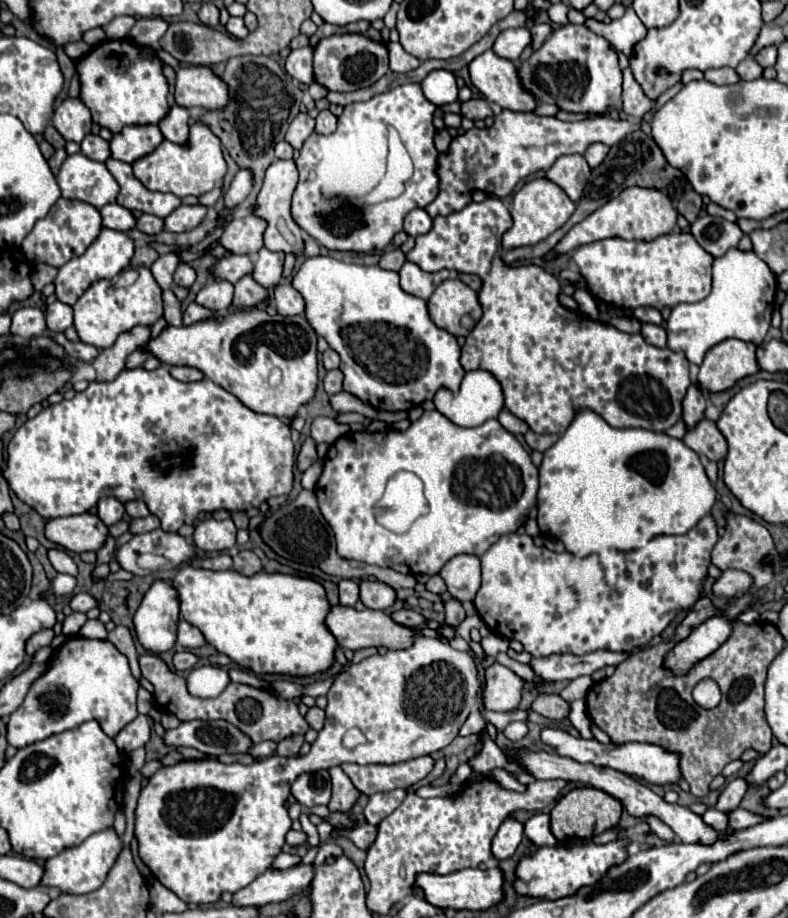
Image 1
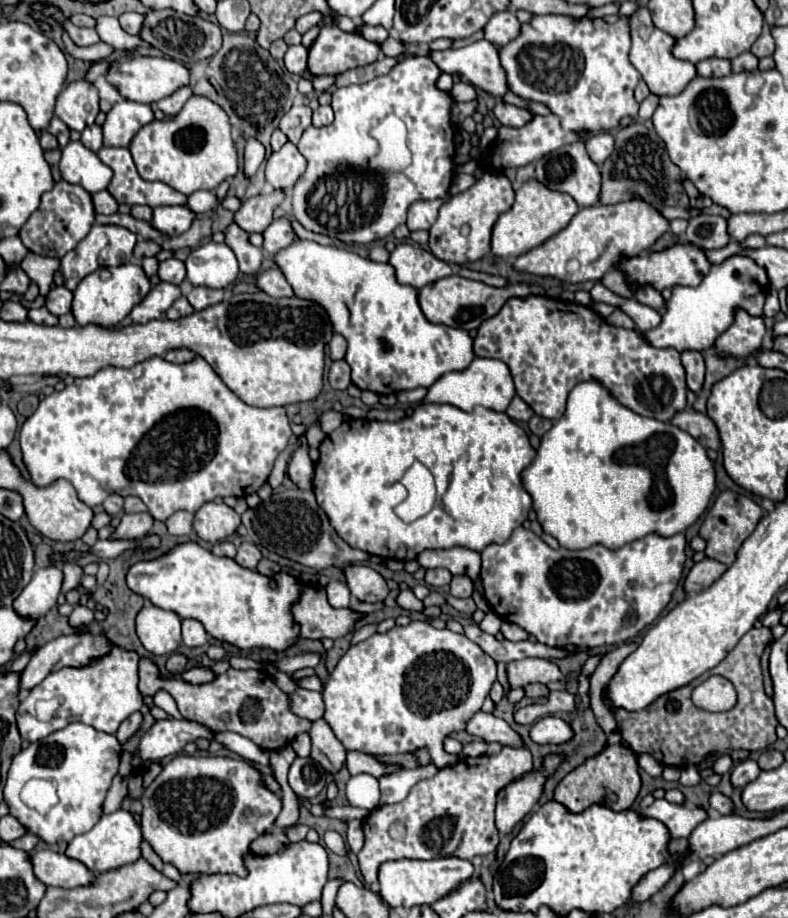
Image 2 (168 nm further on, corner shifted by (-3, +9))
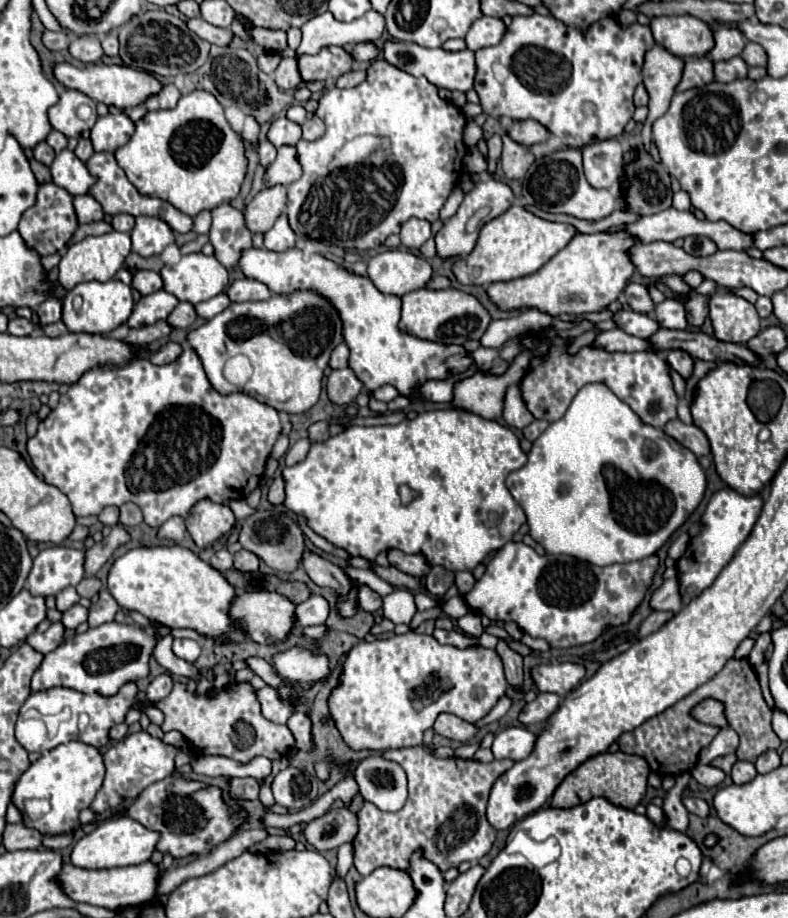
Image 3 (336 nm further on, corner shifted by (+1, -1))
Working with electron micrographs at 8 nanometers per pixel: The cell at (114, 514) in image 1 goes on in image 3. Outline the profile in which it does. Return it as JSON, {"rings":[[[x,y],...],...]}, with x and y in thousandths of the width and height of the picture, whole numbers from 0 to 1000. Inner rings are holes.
{"rings":[[[132,552],[129,559],[124,561],[124,565],[132,570],[132,572],[147,572],[150,570],[150,552]]]}

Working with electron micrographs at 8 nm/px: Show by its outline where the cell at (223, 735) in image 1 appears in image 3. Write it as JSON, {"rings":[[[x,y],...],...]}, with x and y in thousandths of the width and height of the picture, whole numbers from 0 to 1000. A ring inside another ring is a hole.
{"rings":[[[175,796],[155,805],[150,812],[137,816],[132,820],[132,831],[135,831],[135,846],[129,853],[129,859],[122,864],[122,870],[117,873],[114,881],[124,888],[145,883],[155,877],[162,877],[170,873],[190,853],[203,851],[208,846],[216,846],[221,842],[221,825],[226,816],[208,809],[201,803],[193,803],[185,796]]]}

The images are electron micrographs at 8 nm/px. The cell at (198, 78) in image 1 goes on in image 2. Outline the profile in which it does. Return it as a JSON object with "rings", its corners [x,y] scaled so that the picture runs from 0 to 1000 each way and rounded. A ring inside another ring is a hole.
{"rings":[[[155,62],[145,69],[140,69],[135,77],[135,88],[147,95],[147,99],[165,110],[173,112],[198,112],[206,106],[213,106],[221,101],[221,97],[228,97],[231,93],[239,93],[239,75],[211,62]]]}

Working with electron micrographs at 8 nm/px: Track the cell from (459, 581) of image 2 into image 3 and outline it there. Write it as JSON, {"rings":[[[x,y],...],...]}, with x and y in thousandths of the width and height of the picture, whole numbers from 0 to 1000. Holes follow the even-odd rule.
{"rings":[[[586,622],[586,624],[579,624],[579,642],[581,642],[581,650],[584,653],[591,653],[591,648],[596,646],[596,642],[602,639],[602,629],[596,622]]]}

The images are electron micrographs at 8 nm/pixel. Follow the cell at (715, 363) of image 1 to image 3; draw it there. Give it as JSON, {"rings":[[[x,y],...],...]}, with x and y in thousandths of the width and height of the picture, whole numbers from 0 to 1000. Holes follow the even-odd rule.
{"rings":[[[929,319],[901,324],[901,347],[909,369],[919,374],[947,376],[964,361],[964,345],[957,332]]]}

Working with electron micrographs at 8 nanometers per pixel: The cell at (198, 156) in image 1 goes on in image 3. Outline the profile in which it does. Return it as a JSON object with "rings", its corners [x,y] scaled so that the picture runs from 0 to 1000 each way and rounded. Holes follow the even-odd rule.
{"rings":[[[244,99],[231,103],[223,119],[218,121],[188,121],[183,130],[173,132],[173,143],[165,154],[147,162],[145,169],[162,197],[178,210],[203,215],[241,236],[251,234],[256,228],[272,228],[274,223],[297,217],[305,210],[305,202],[312,188],[310,154],[292,141],[274,106],[261,99]]]}

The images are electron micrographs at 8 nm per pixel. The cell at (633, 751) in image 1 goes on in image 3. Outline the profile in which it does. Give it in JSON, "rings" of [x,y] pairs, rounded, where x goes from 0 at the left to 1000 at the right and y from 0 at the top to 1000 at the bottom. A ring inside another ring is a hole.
{"rings":[[[645,792],[627,803],[624,820],[629,827],[645,825],[652,829],[662,829],[668,827],[668,822],[673,822],[673,818],[678,818],[678,805],[680,801],[665,792]]]}

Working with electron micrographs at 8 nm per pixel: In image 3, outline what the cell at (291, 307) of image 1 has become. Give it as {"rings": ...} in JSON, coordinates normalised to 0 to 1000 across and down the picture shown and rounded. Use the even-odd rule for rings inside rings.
{"rings":[[[302,304],[289,315],[292,328],[332,328],[343,326],[343,321],[343,315],[325,304]]]}

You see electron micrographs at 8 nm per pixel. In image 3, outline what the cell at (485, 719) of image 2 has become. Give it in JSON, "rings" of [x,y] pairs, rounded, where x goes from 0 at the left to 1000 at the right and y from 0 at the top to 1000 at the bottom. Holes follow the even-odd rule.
{"rings":[[[561,777],[556,779],[553,788],[551,788],[551,796],[561,803],[569,803],[574,807],[596,807],[604,798],[607,798],[607,792],[599,790],[599,788],[591,788],[586,783],[581,783],[579,779],[569,779],[569,777]]]}

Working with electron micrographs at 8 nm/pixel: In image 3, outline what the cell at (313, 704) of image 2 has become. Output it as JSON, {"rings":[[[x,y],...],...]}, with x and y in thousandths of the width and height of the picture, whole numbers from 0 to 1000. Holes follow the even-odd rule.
{"rings":[[[348,748],[330,751],[327,764],[332,768],[332,779],[345,788],[363,788],[363,783],[368,783],[368,779],[376,775],[376,770],[368,770],[368,766],[358,766],[358,761],[353,761]]]}

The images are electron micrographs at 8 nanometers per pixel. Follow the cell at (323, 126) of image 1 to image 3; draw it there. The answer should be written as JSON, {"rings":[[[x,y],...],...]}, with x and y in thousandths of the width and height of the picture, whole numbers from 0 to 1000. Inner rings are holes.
{"rings":[[[396,125],[386,136],[383,136],[383,143],[386,143],[386,151],[388,154],[398,154],[404,149],[411,147],[411,132],[404,127],[404,125]]]}

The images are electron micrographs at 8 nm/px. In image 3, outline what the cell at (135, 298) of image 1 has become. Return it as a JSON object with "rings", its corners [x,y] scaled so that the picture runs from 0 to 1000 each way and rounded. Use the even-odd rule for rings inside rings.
{"rings":[[[114,306],[114,308],[102,308],[96,310],[79,328],[79,350],[84,352],[86,361],[91,363],[117,363],[117,365],[135,365],[140,363],[142,358],[152,356],[155,352],[162,350],[165,341],[168,341],[168,334],[170,334],[170,326],[168,326],[168,315],[162,310],[157,310],[155,306],[135,306],[135,308],[127,308],[127,306]],[[96,321],[104,321],[107,330],[104,334],[96,339],[91,334],[91,326]]]}

